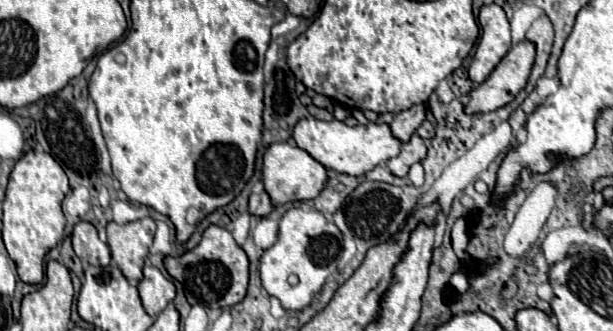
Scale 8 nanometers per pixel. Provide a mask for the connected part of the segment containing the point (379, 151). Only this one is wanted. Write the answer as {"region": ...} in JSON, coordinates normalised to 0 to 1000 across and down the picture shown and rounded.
{"region":[[[514,353],[491,360],[478,390],[481,432],[498,450],[511,480],[517,480],[527,505],[566,523],[566,529],[595,529],[618,492],[651,468],[654,426],[644,420],[638,402],[638,384],[631,372],[599,372],[599,378],[579,378],[569,384],[560,366],[520,366]]]}

